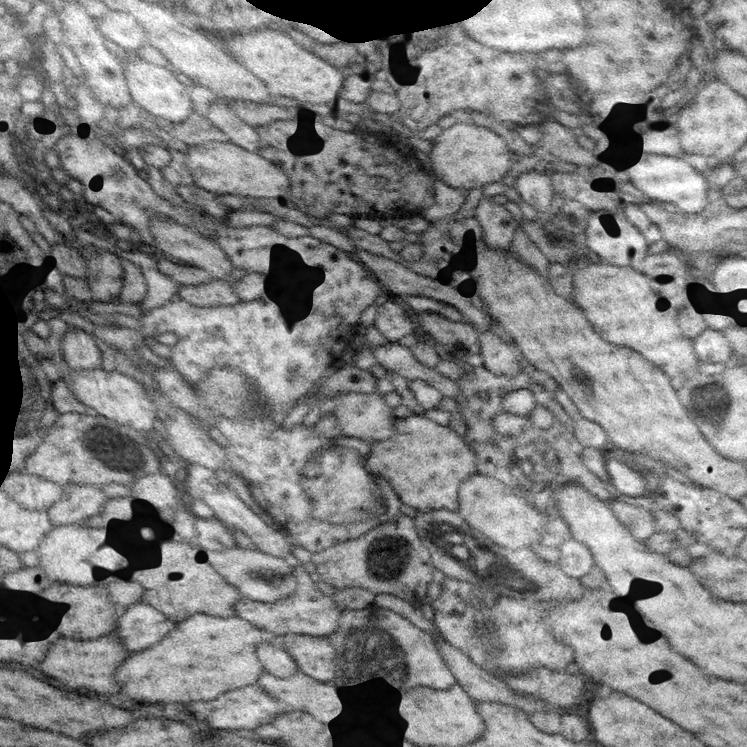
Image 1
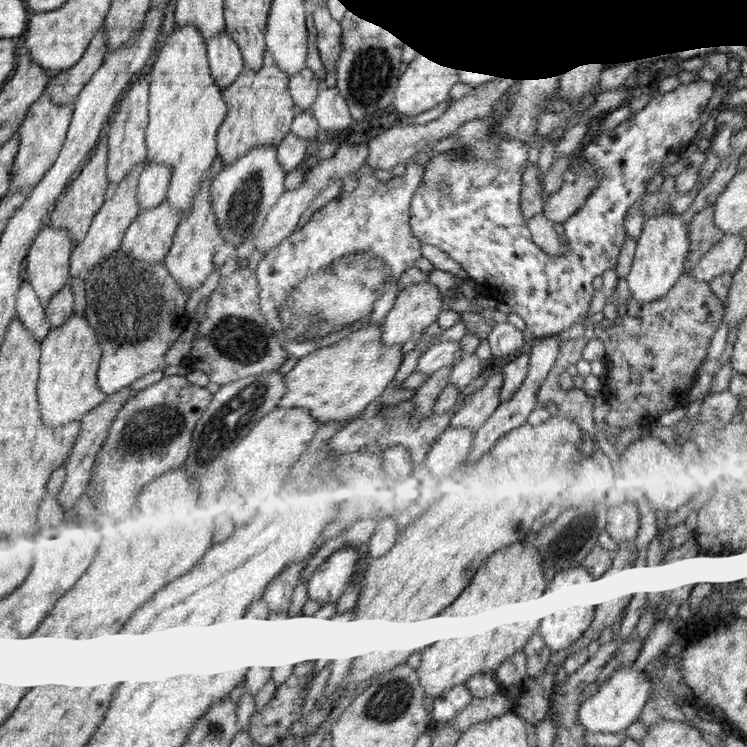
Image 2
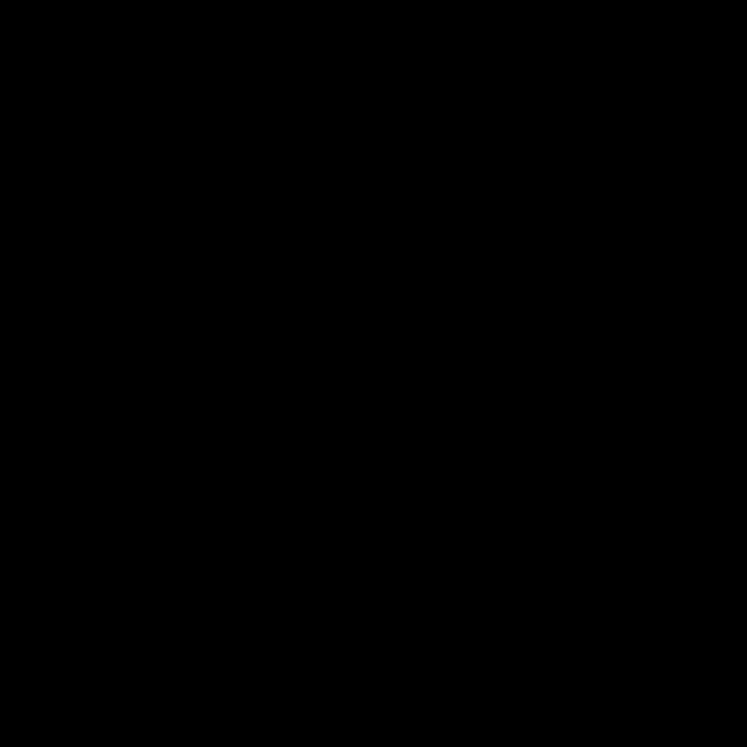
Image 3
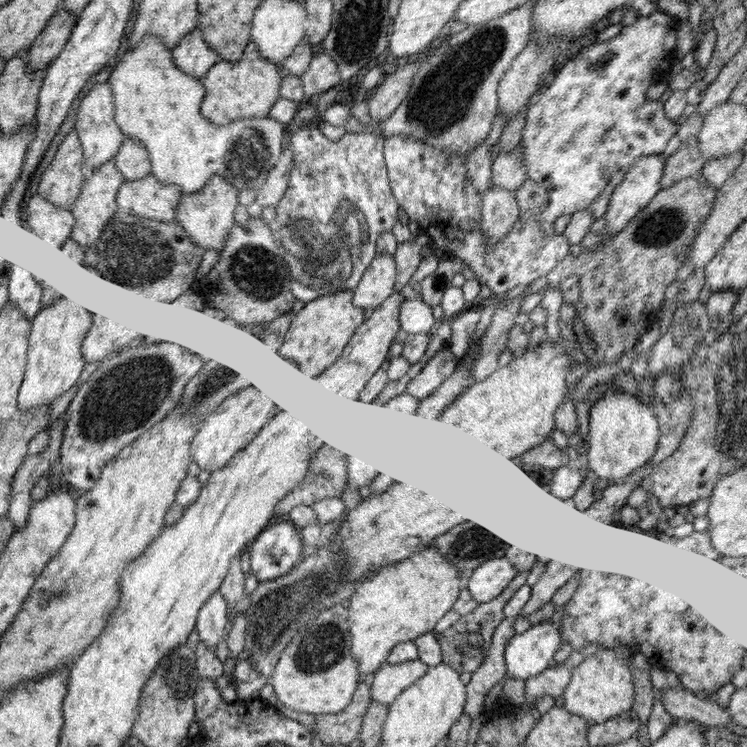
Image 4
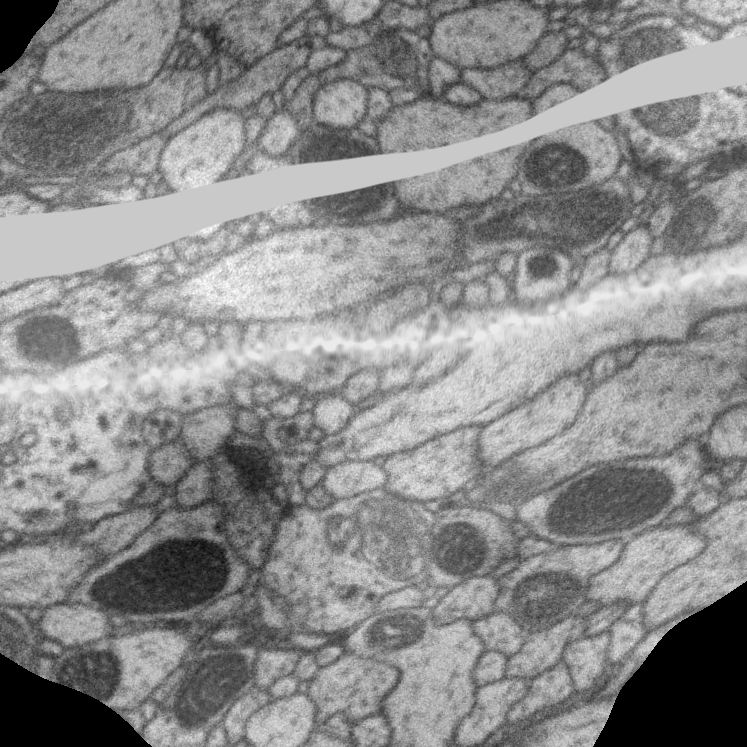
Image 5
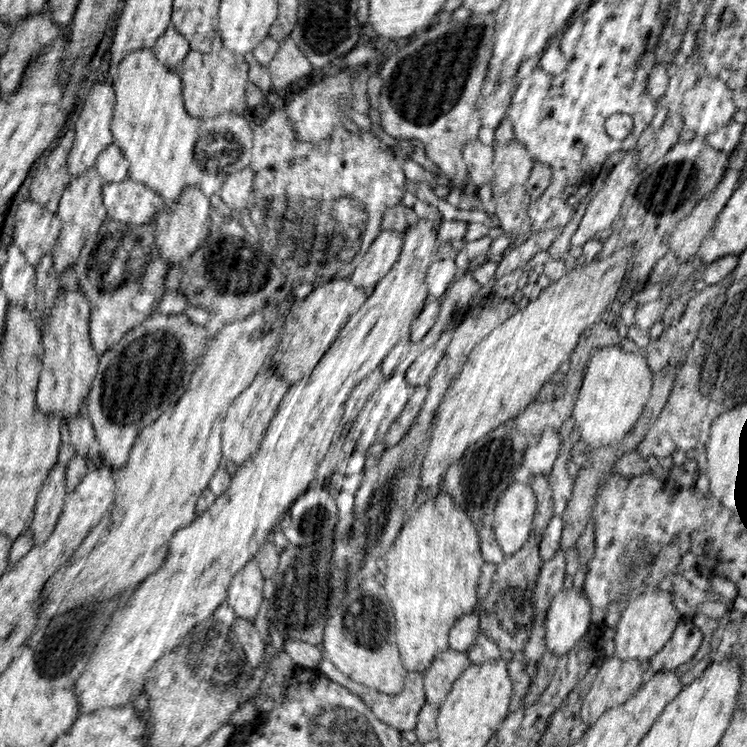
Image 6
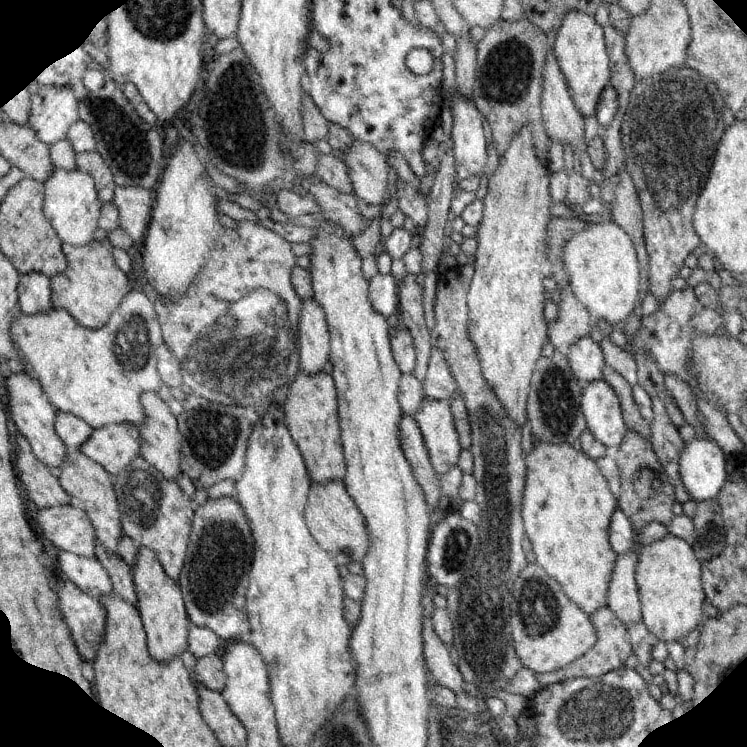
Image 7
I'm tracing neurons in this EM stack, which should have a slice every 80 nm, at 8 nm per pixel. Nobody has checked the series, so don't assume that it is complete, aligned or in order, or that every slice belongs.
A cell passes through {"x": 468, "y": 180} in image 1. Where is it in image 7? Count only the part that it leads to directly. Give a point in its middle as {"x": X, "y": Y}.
{"x": 605, "y": 269}

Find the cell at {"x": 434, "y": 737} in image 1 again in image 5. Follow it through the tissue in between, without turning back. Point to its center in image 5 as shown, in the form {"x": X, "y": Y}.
{"x": 646, "y": 559}

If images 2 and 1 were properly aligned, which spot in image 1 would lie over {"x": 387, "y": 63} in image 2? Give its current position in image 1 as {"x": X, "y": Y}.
{"x": 93, "y": 427}

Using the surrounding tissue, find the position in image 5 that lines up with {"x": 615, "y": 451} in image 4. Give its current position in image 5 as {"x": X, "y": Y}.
{"x": 208, "y": 151}

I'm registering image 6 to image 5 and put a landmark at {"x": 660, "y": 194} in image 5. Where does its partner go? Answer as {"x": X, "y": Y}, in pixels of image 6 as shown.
{"x": 271, "y": 648}

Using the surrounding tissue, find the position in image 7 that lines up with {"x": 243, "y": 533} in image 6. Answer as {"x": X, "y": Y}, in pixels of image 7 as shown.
{"x": 402, "y": 609}

